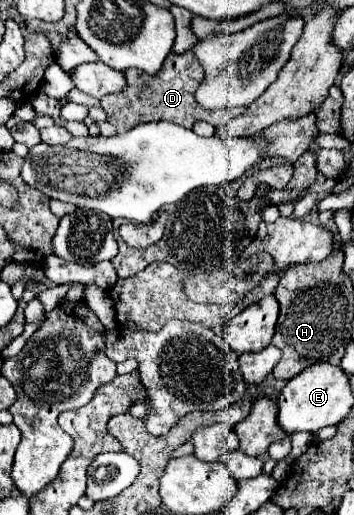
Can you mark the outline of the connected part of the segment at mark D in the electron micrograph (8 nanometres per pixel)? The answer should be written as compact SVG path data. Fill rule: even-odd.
M187 50L183 54L171 52L155 76L149 76L137 68L129 68L129 70L125 70L125 78L129 84L125 92L101 98L101 106L107 112L107 122L111 122L117 128L117 134L125 134L141 122L155 122L155 120L165 120L171 124L179 124L183 128L193 128L193 124L197 120L207 120L213 126L221 126L225 122L229 122L231 118L247 112L247 106L225 108L225 110L199 108L199 104L195 100L195 92L205 78L205 70L191 50Z

